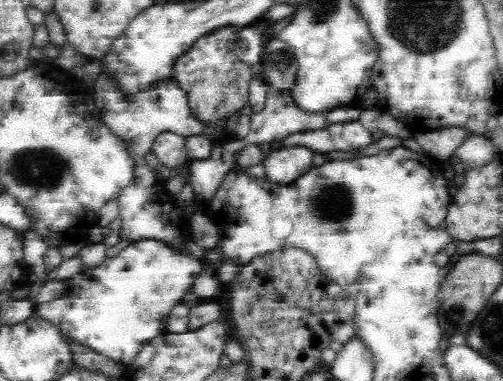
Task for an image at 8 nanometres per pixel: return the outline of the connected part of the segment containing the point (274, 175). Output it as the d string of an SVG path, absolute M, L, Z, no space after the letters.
M307 147L275 149L261 162L265 171L264 180L275 185L291 183L313 166L312 157L313 152Z

